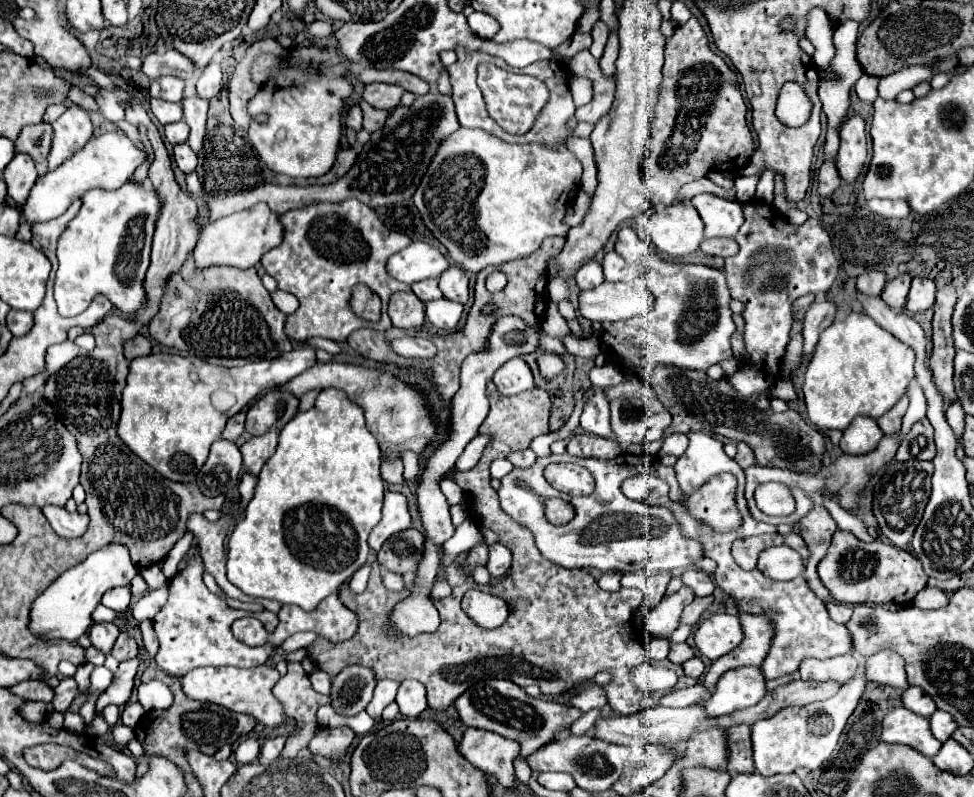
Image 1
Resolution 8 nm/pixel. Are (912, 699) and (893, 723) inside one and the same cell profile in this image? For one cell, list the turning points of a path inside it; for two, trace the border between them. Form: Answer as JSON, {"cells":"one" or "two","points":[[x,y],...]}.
{"cells":"two","points":[[903,706],[906,707],[908,710],[911,710],[912,712],[915,712],[916,714],[919,714],[920,716],[924,716],[924,718],[929,719]]}

